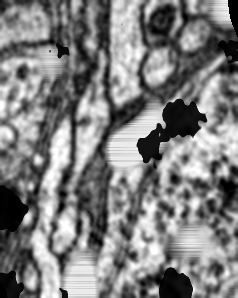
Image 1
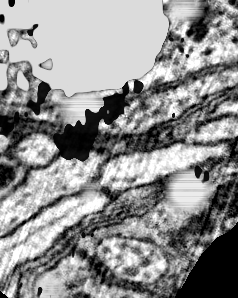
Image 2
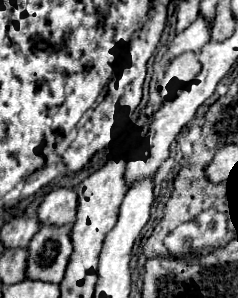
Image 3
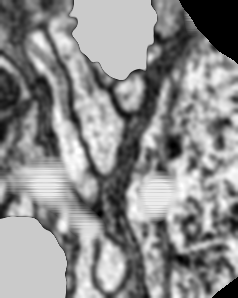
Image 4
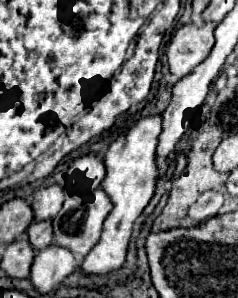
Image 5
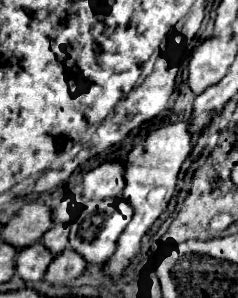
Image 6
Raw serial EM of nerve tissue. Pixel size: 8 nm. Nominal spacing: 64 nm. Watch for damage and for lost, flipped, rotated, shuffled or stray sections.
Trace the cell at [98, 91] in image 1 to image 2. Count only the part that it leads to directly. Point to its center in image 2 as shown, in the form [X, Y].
[140, 168]

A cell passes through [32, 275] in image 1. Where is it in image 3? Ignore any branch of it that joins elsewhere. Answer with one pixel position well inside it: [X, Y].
[225, 23]

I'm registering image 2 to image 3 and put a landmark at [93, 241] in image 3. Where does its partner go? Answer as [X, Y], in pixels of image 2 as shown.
[47, 194]

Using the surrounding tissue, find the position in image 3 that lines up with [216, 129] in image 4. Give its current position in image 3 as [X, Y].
[11, 123]

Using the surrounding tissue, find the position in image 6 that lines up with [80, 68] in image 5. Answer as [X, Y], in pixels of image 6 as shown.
[100, 81]

